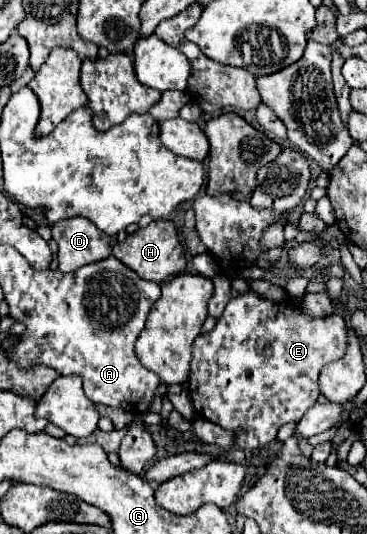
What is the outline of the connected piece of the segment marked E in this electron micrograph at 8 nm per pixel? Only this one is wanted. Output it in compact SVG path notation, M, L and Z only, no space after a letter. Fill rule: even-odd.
M247 291L233 297L211 333L199 335L193 343L191 375L189 375L189 397L199 417L221 425L233 433L233 445L239 449L261 449L277 437L283 423L297 423L309 407L315 405L319 387L317 375L323 365L337 361L345 355L347 333L341 315L325 319L313 319L301 311L299 305L285 301L275 303L257 297Z

